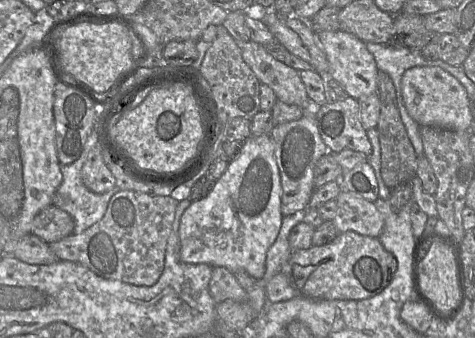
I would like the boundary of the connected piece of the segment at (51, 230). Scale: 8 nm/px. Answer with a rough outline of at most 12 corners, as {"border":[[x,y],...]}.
{"border":[[49,205],[33,219],[31,234],[45,243],[74,231],[70,214]]}

